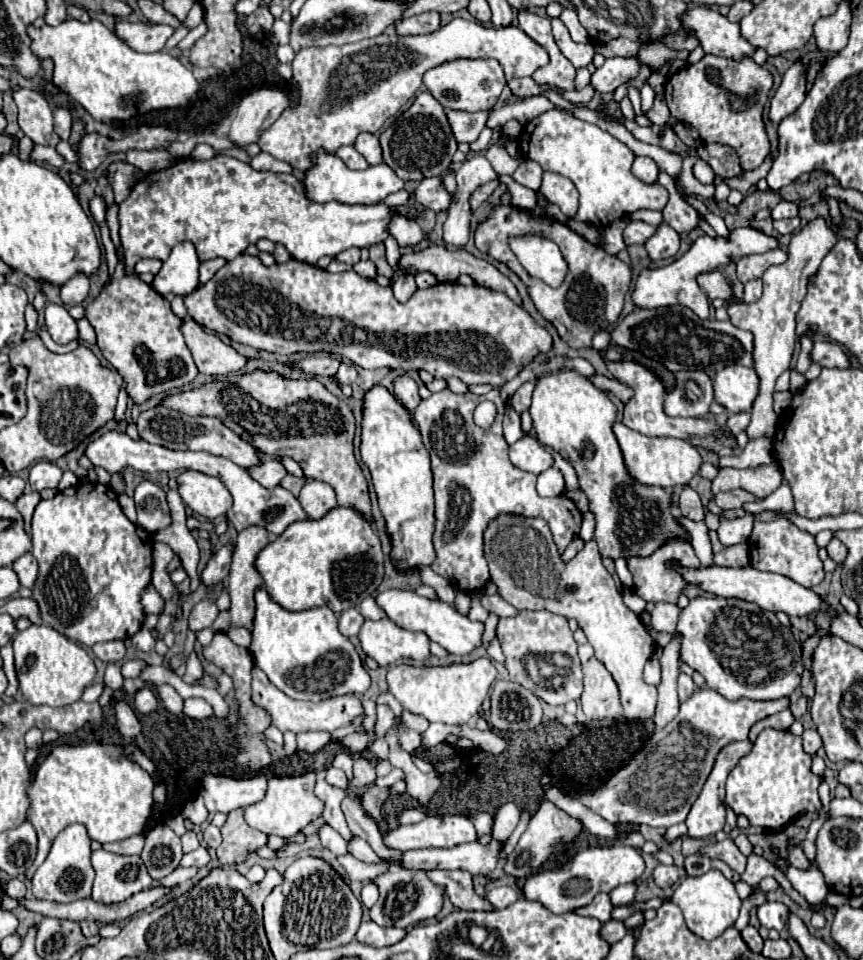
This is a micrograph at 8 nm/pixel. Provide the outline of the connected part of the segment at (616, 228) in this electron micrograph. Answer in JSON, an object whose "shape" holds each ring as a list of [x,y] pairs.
{"shape":[[[624,217],[620,220],[615,220],[612,224],[605,228],[604,232],[604,250],[606,252],[612,252],[612,254],[618,254],[620,250],[626,248],[623,240],[623,230],[626,224],[629,222],[628,217]]]}

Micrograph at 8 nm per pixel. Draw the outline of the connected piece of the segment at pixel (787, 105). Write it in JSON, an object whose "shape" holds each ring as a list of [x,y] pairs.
{"shape":[[[796,62],[792,68],[786,70],[782,84],[772,98],[768,120],[772,124],[780,124],[786,116],[794,114],[800,108],[804,96],[806,96],[806,74],[804,74],[804,66]]]}

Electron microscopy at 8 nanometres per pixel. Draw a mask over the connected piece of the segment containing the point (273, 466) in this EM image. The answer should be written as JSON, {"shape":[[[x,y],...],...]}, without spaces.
{"shape":[[[264,458],[260,466],[256,466],[254,470],[248,470],[248,472],[254,480],[258,480],[268,490],[276,488],[280,484],[280,480],[288,474],[286,468],[278,460],[272,460],[272,458]]]}

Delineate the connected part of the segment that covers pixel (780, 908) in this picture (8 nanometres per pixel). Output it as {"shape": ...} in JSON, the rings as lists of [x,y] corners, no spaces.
{"shape":[[[766,902],[762,906],[758,906],[758,920],[762,926],[766,928],[776,928],[778,932],[786,926],[786,914],[788,908],[780,902]]]}

